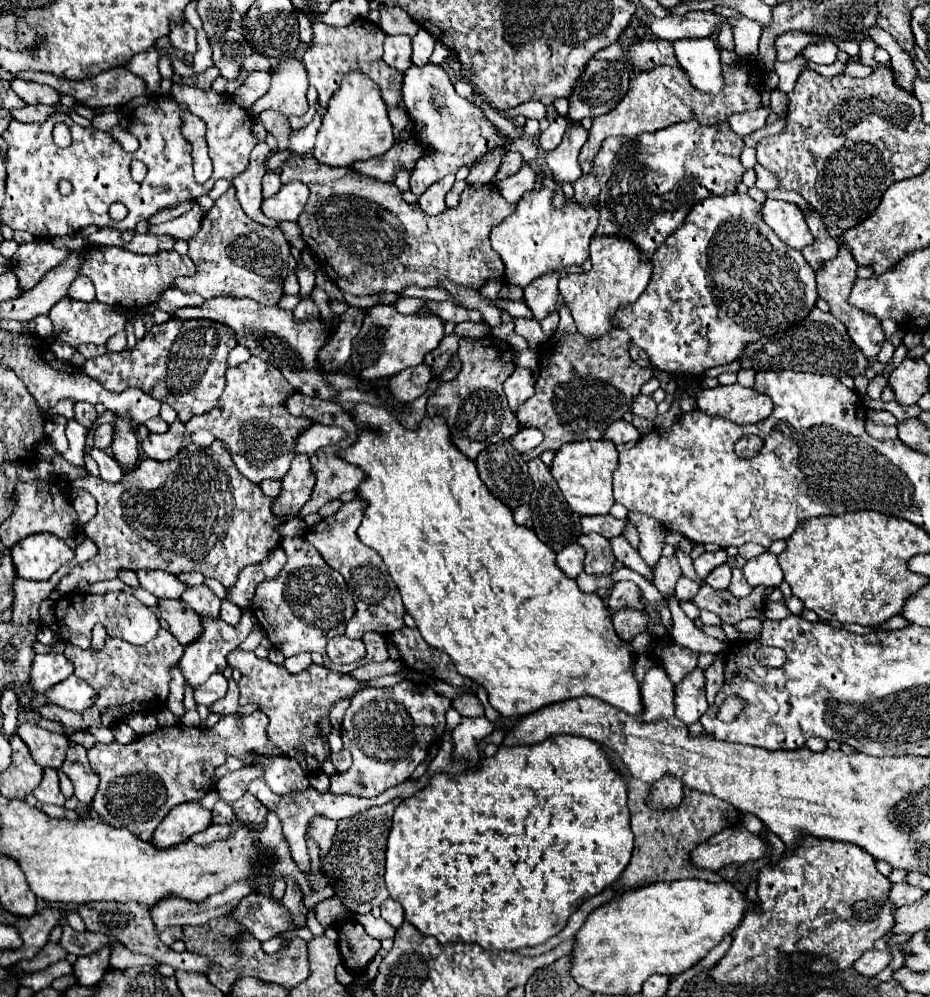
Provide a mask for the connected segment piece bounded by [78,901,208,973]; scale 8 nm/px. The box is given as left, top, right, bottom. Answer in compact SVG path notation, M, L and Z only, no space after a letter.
M102 901L102 903L86 903L86 905L80 905L78 909L82 921L86 923L86 929L88 931L98 931L98 933L104 933L104 935L110 935L110 937L116 937L120 939L130 951L134 953L142 953L142 955L150 955L154 957L156 961L170 965L174 969L182 969L182 971L200 971L200 973L206 973L206 967L208 967L208 959L206 957L200 957L200 955L194 955L188 951L178 953L172 951L169 946L166 946L158 939L156 931L154 931L154 923L152 923L152 917L150 917L150 911L146 911L144 907L136 905L136 903L108 903L108 901Z

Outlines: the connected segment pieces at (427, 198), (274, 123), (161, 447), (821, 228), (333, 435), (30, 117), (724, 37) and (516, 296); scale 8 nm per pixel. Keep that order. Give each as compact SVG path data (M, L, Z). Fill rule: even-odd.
M454 175L444 177L442 181L434 183L430 189L426 189L426 193L420 195L418 205L420 205L422 209L426 209L426 213L430 213L430 215L440 215L442 209L446 209L444 197L446 197L446 193L452 189L452 185L454 185Z
M262 111L260 119L262 119L266 131L272 133L278 139L278 149L284 151L286 145L288 145L288 135L292 131L290 123L288 123L288 117L282 115L280 111Z
M177 417L170 425L168 433L150 433L144 441L142 441L142 449L150 459L156 461L168 461L172 459L184 445L184 433L186 429L184 423Z
M814 209L806 211L806 221L814 235L814 243L810 247L802 249L802 255L804 255L806 263L812 267L812 271L818 273L826 261L832 261L838 255L840 245L836 239L832 239L828 235L826 225L820 221L820 215Z
M312 423L310 429L306 429L306 433L300 433L296 447L294 447L294 453L312 457L318 449L332 445L332 443L338 443L344 435L346 435L346 431L342 427Z
M26 105L22 109L12 109L12 117L16 121L22 123L32 123L32 121L46 121L50 113L54 113L54 107L46 107L46 105Z
M725 19L722 21L722 27L720 33L718 34L717 40L722 48L731 51L734 50L735 43L732 28L731 25Z
M505 284L498 293L498 297L502 297L504 299L507 297L511 300L520 301L523 299L523 288L512 284L508 284L506 286Z

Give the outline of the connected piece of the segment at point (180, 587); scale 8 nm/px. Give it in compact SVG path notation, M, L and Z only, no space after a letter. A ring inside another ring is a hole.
M138 569L136 577L140 581L140 587L150 591L156 597L170 597L180 599L182 591L186 589L184 583L176 579L176 575L168 571L150 571L150 569Z

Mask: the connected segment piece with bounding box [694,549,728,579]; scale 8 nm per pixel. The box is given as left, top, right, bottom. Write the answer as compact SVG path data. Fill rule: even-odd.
M718 549L718 551L714 551L714 553L702 553L702 555L694 561L694 569L696 569L696 573L698 573L700 579L706 579L708 573L710 573L714 567L726 563L726 559L728 559L728 555L726 555L724 549Z

